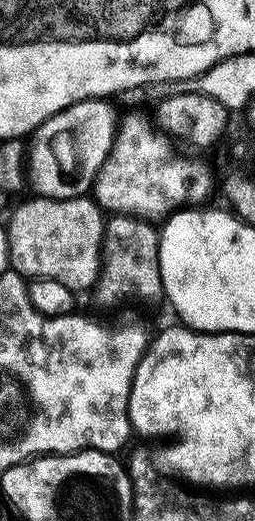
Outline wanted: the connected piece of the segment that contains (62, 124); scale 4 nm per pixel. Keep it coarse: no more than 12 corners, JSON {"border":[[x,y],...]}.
{"border":[[103,97],[36,127],[29,183],[44,199],[94,188],[117,130]]}

